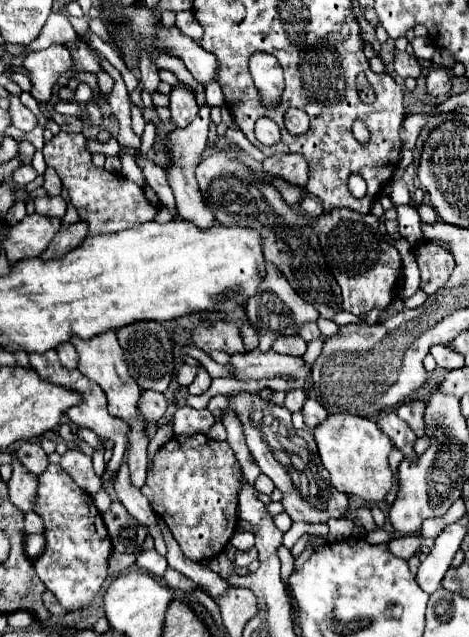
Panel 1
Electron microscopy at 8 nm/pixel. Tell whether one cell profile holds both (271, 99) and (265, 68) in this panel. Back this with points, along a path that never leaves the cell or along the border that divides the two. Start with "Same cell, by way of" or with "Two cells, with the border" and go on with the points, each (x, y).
Same cell, by way of (266, 84)

